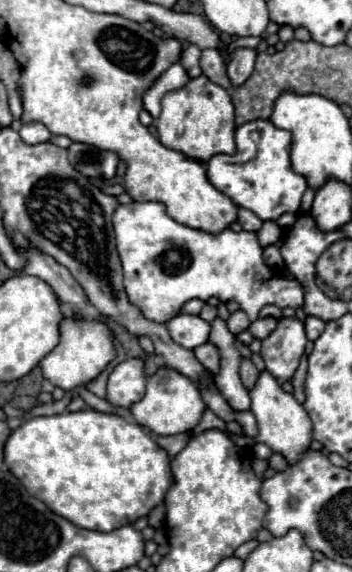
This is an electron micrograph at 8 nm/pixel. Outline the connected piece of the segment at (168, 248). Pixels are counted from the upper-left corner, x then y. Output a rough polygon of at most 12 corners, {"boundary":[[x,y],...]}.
{"boundary":[[156,201],[112,217],[124,289],[148,321],[190,299],[300,309],[256,233],[210,235]]}

